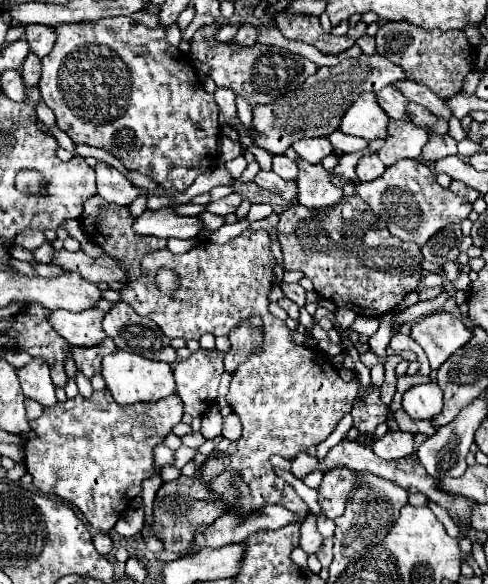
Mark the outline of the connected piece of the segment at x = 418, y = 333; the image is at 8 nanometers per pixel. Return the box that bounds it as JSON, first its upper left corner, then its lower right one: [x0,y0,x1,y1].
[410,313,472,371]

